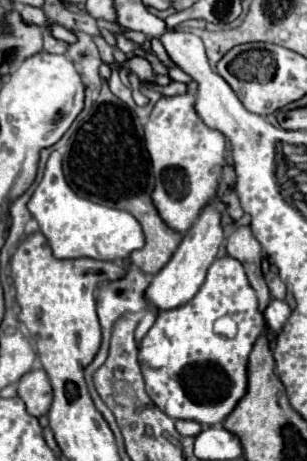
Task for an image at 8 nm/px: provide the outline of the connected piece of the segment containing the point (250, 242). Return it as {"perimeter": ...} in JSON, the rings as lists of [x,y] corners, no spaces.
{"perimeter":[[[237,227],[229,237],[227,237],[227,253],[235,257],[237,261],[243,263],[245,273],[249,277],[249,283],[253,285],[257,297],[259,297],[259,307],[265,311],[265,307],[271,301],[267,283],[261,273],[261,245],[259,241],[251,235],[249,227]]]}

